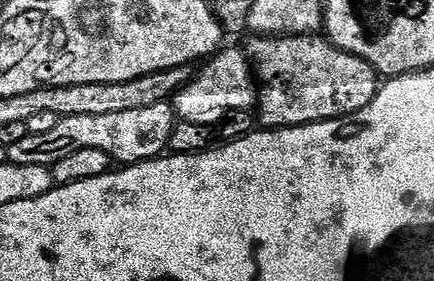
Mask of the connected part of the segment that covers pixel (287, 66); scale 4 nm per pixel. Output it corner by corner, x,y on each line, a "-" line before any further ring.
255,35
253,39
244,51
250,57
258,85
256,116
263,129
338,120
364,110
376,98
380,87
376,69
364,58
340,50
325,35

